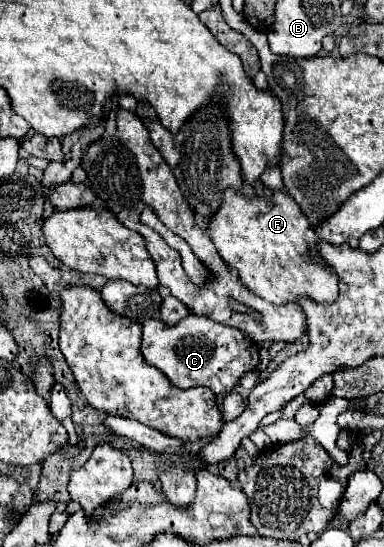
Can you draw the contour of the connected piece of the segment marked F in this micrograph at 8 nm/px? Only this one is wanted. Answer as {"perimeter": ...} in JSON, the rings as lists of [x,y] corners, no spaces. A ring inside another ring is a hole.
{"perimeter":[[[226,191],[226,199],[218,209],[218,215],[210,219],[206,235],[216,245],[218,253],[226,261],[230,269],[234,269],[240,281],[258,297],[274,303],[274,305],[288,305],[300,303],[302,297],[314,303],[334,303],[338,299],[338,275],[318,255],[318,235],[310,227],[306,215],[300,211],[298,203],[290,195],[282,195],[282,191],[266,191],[264,197],[246,199],[242,193]]]}

